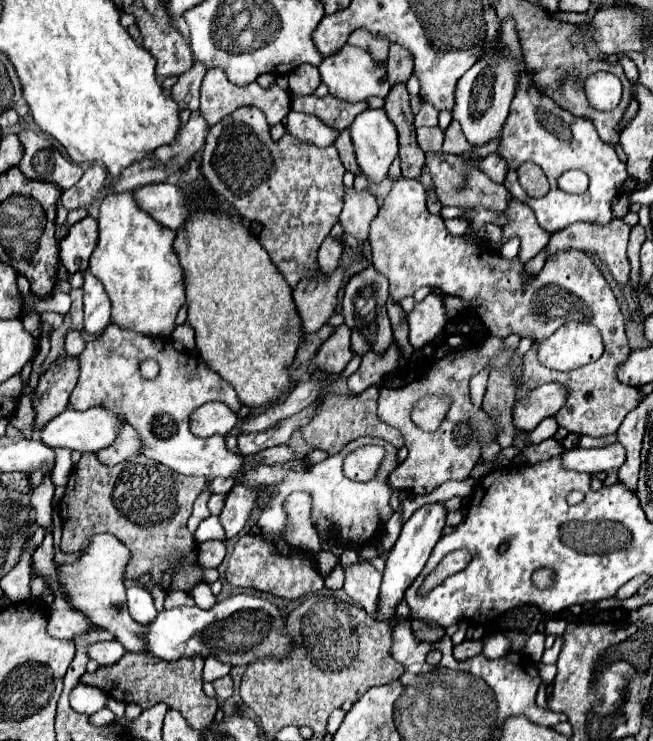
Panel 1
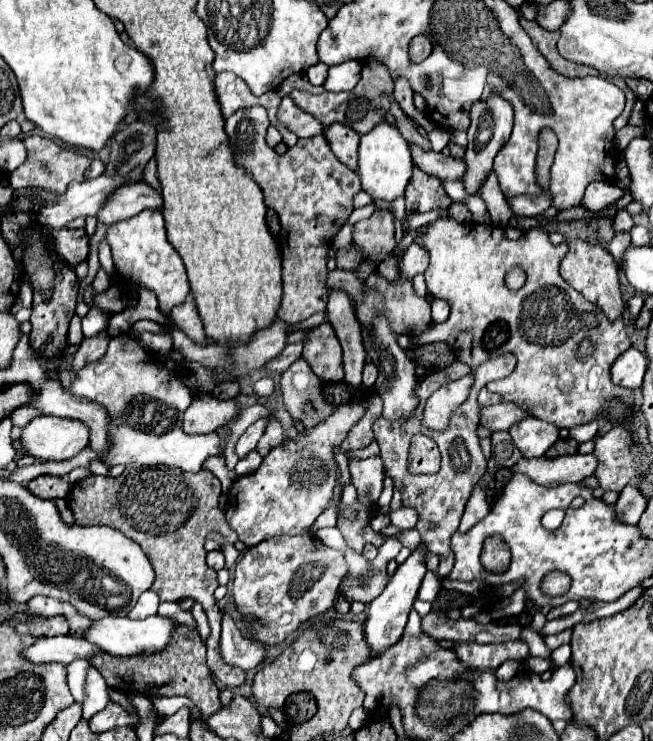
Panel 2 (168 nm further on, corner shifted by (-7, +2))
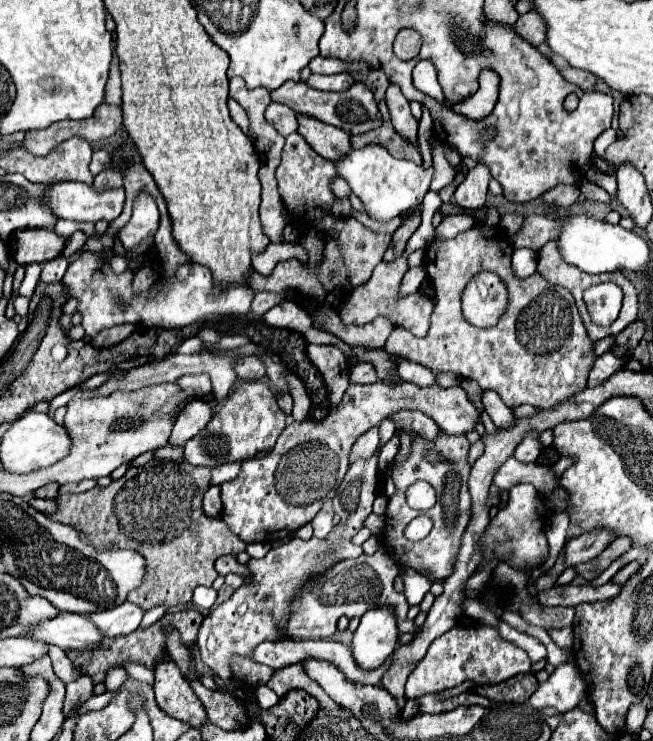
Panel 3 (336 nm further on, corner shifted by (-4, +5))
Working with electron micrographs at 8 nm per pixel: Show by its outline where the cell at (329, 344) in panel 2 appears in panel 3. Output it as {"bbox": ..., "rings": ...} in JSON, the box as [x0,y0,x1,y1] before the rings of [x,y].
{"bbox":[306,345,349,407],"rings":[[[307,345],[306,355],[327,385],[329,403],[337,407],[349,387],[349,363],[335,345]]]}

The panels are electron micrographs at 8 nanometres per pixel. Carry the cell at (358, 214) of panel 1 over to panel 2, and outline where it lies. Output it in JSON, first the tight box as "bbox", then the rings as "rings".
{"bbox":[354,210,394,260],"rings":[[[376,210],[370,218],[354,224],[354,244],[364,248],[366,260],[384,258],[394,246],[394,218],[388,210]]]}

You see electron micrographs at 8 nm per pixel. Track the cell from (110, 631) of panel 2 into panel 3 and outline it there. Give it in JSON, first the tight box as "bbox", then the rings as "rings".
{"bbox":[25,611,103,649],"rings":[[[59,611],[59,615],[53,619],[43,619],[31,631],[27,631],[25,637],[47,645],[57,645],[61,649],[97,647],[97,643],[103,639],[103,635],[85,615],[67,611]]]}

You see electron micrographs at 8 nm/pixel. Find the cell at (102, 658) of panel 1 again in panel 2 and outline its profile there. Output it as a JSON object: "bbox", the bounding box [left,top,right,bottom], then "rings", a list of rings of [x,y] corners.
{"bbox":[24,634,102,664],"rings":[[[72,634],[68,636],[54,636],[54,638],[40,638],[34,646],[30,646],[24,656],[30,662],[62,662],[70,664],[78,658],[92,658],[102,650],[96,650],[90,642],[84,642],[84,638],[76,638]]]}

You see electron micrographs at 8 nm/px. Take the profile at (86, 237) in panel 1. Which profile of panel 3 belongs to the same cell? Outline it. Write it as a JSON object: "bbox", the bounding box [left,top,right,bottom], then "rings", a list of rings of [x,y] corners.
{"bbox":[9,229,65,265],"rings":[[[21,229],[13,233],[9,251],[17,265],[43,263],[59,257],[65,241],[51,229]]]}

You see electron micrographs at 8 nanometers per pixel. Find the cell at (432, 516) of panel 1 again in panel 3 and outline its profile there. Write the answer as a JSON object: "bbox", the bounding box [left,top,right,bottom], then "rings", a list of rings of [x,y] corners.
{"bbox":[351,607,399,671],"rings":[[[387,607],[371,609],[361,617],[361,623],[353,635],[351,653],[355,663],[363,671],[381,667],[395,651],[399,631],[393,611]]]}

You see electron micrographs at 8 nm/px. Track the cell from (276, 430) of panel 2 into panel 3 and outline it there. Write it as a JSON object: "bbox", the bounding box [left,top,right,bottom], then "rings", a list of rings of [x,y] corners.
{"bbox":[185,381,287,467],"rings":[[[247,381],[229,395],[223,405],[215,411],[207,427],[185,443],[185,461],[191,465],[219,467],[229,461],[245,461],[257,453],[275,445],[277,437],[287,425],[287,415],[279,409],[273,391],[261,381]]]}

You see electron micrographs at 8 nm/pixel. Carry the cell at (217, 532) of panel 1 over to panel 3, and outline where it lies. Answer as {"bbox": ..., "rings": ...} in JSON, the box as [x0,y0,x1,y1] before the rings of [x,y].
{"bbox":[246,542,272,559],"rings":[[[269,542],[248,544],[246,547],[246,552],[250,557],[261,559],[268,553],[271,547],[272,544]]]}

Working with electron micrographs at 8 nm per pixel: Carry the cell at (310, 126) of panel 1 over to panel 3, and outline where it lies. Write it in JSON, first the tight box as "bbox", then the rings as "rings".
{"bbox":[265,103,297,137],"rings":[[[271,103],[265,111],[265,117],[283,137],[297,131],[297,113],[293,109],[281,105],[281,103]]]}

